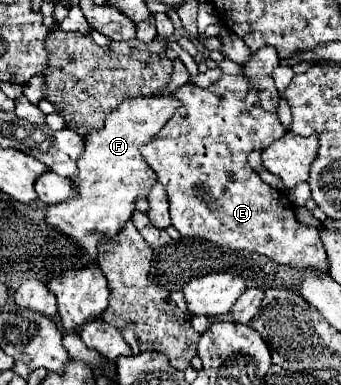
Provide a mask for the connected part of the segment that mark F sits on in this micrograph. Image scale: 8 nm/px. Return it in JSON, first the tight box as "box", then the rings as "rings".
{"box":[45,94,179,266],"rings":[[[173,94],[125,100],[117,110],[107,114],[103,128],[85,134],[83,156],[77,160],[79,172],[75,178],[69,178],[77,190],[77,198],[47,206],[45,212],[45,222],[55,226],[61,236],[77,244],[81,252],[81,266],[97,258],[95,236],[115,236],[131,220],[137,198],[147,196],[149,188],[157,182],[155,172],[143,162],[139,148],[157,136],[177,106],[179,102]]]}

